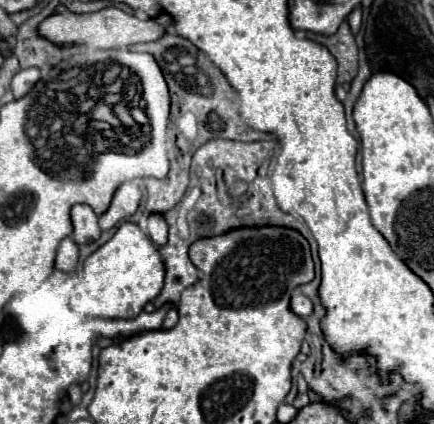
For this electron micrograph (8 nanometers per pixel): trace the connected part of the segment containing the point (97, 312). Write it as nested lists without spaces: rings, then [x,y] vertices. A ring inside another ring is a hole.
[[[124,222],[116,234],[84,260],[80,284],[72,290],[72,306],[78,314],[90,318],[136,318],[152,302],[164,284],[162,258],[156,246],[132,222]]]

